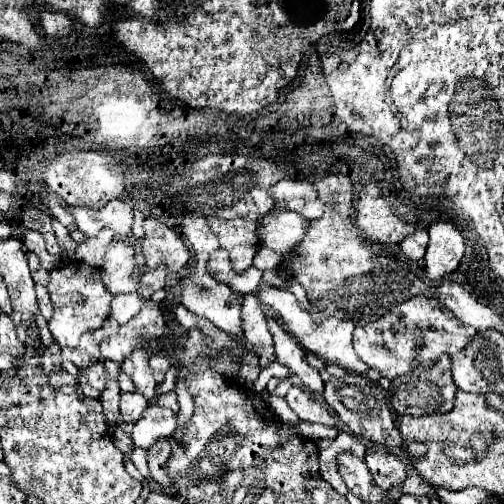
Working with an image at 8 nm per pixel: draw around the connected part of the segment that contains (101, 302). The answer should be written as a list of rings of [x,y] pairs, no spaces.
[[[80,261],[66,263],[50,271],[48,293],[54,307],[54,315],[48,321],[48,329],[52,339],[60,347],[76,347],[82,333],[100,329],[104,319],[110,315],[110,301],[114,299],[114,295],[104,287],[98,269],[92,269],[90,265],[80,265]]]

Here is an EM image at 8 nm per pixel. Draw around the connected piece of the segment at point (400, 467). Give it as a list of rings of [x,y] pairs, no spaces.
[[[370,443],[366,447],[364,461],[374,477],[374,485],[378,485],[382,491],[388,491],[390,487],[400,485],[408,477],[408,469],[406,469],[404,461],[400,461],[384,445]]]

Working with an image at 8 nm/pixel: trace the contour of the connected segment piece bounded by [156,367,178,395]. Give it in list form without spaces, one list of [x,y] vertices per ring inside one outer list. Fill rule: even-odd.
[[[171,367],[167,371],[167,373],[165,375],[164,382],[162,382],[161,384],[158,384],[156,386],[157,395],[167,393],[167,392],[172,391],[174,389],[177,374],[178,374],[178,371],[176,371],[176,368],[174,368],[174,367]]]

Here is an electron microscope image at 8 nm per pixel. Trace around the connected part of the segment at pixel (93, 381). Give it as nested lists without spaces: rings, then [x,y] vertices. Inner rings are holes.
[[[94,363],[86,369],[86,377],[88,377],[88,383],[102,391],[106,387],[106,369],[104,369],[104,363]]]

